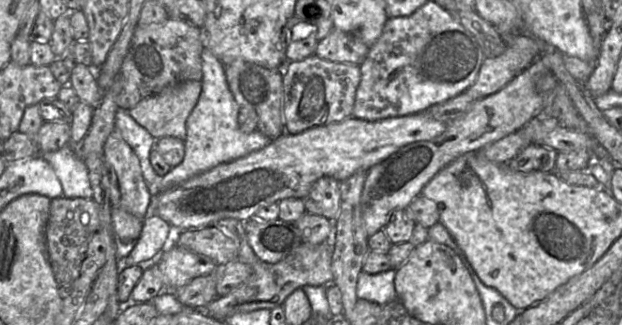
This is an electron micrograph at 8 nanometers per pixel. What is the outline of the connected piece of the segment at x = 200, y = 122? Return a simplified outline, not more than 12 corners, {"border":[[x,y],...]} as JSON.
{"border":[[204,47],[185,155],[157,193],[264,148],[244,133],[224,65]]}

